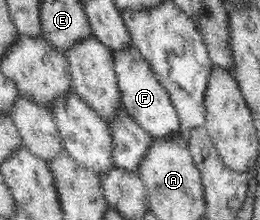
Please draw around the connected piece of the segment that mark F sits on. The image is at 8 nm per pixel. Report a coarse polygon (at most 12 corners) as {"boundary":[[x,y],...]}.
{"boundary":[[133,45],[113,53],[122,107],[153,138],[185,135]]}

